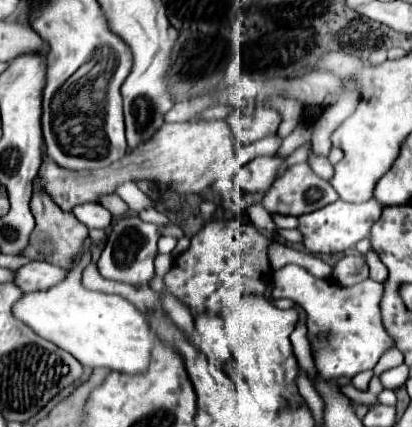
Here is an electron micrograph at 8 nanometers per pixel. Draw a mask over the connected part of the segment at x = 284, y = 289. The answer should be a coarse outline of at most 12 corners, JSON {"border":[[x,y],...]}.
{"border":[[287,263],[273,297],[307,311],[323,379],[373,369],[395,345],[383,285],[341,287]]}

